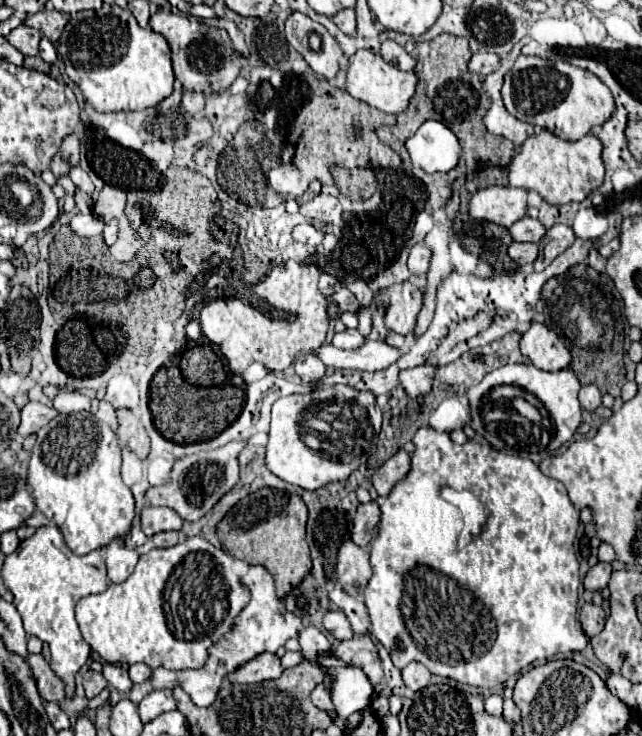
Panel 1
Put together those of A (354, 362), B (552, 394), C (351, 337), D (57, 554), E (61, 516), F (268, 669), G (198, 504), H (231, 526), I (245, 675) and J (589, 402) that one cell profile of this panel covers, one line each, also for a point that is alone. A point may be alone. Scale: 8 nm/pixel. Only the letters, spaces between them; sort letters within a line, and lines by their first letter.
A
B
C
D
E
F I
G
H
J

